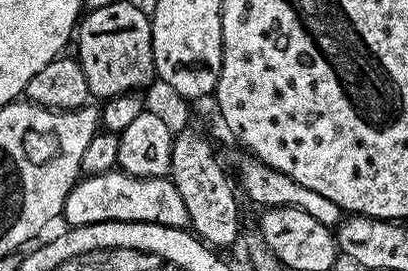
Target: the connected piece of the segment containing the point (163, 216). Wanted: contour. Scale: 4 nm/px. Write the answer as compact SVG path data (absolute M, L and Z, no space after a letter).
M116 169L80 178L65 197L61 219L67 222L68 228L94 223L156 223L186 228L189 209L185 209L185 201L181 201L181 193L177 193L170 178L142 179Z

